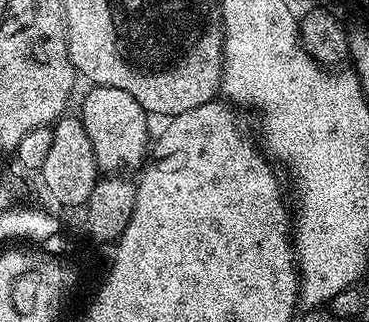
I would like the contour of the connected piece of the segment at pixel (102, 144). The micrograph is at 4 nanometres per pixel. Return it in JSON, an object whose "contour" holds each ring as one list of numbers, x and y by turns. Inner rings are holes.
{"contour":[[93,86,88,90,90,92,86,94,85,101,81,104,79,115,87,130,87,138,91,138,98,169,125,170,121,168,137,167,140,169,151,152,150,117,143,110,143,106,139,106,139,102,135,102,135,98,131,98,131,94,126,94,123,90,100,86]]}

